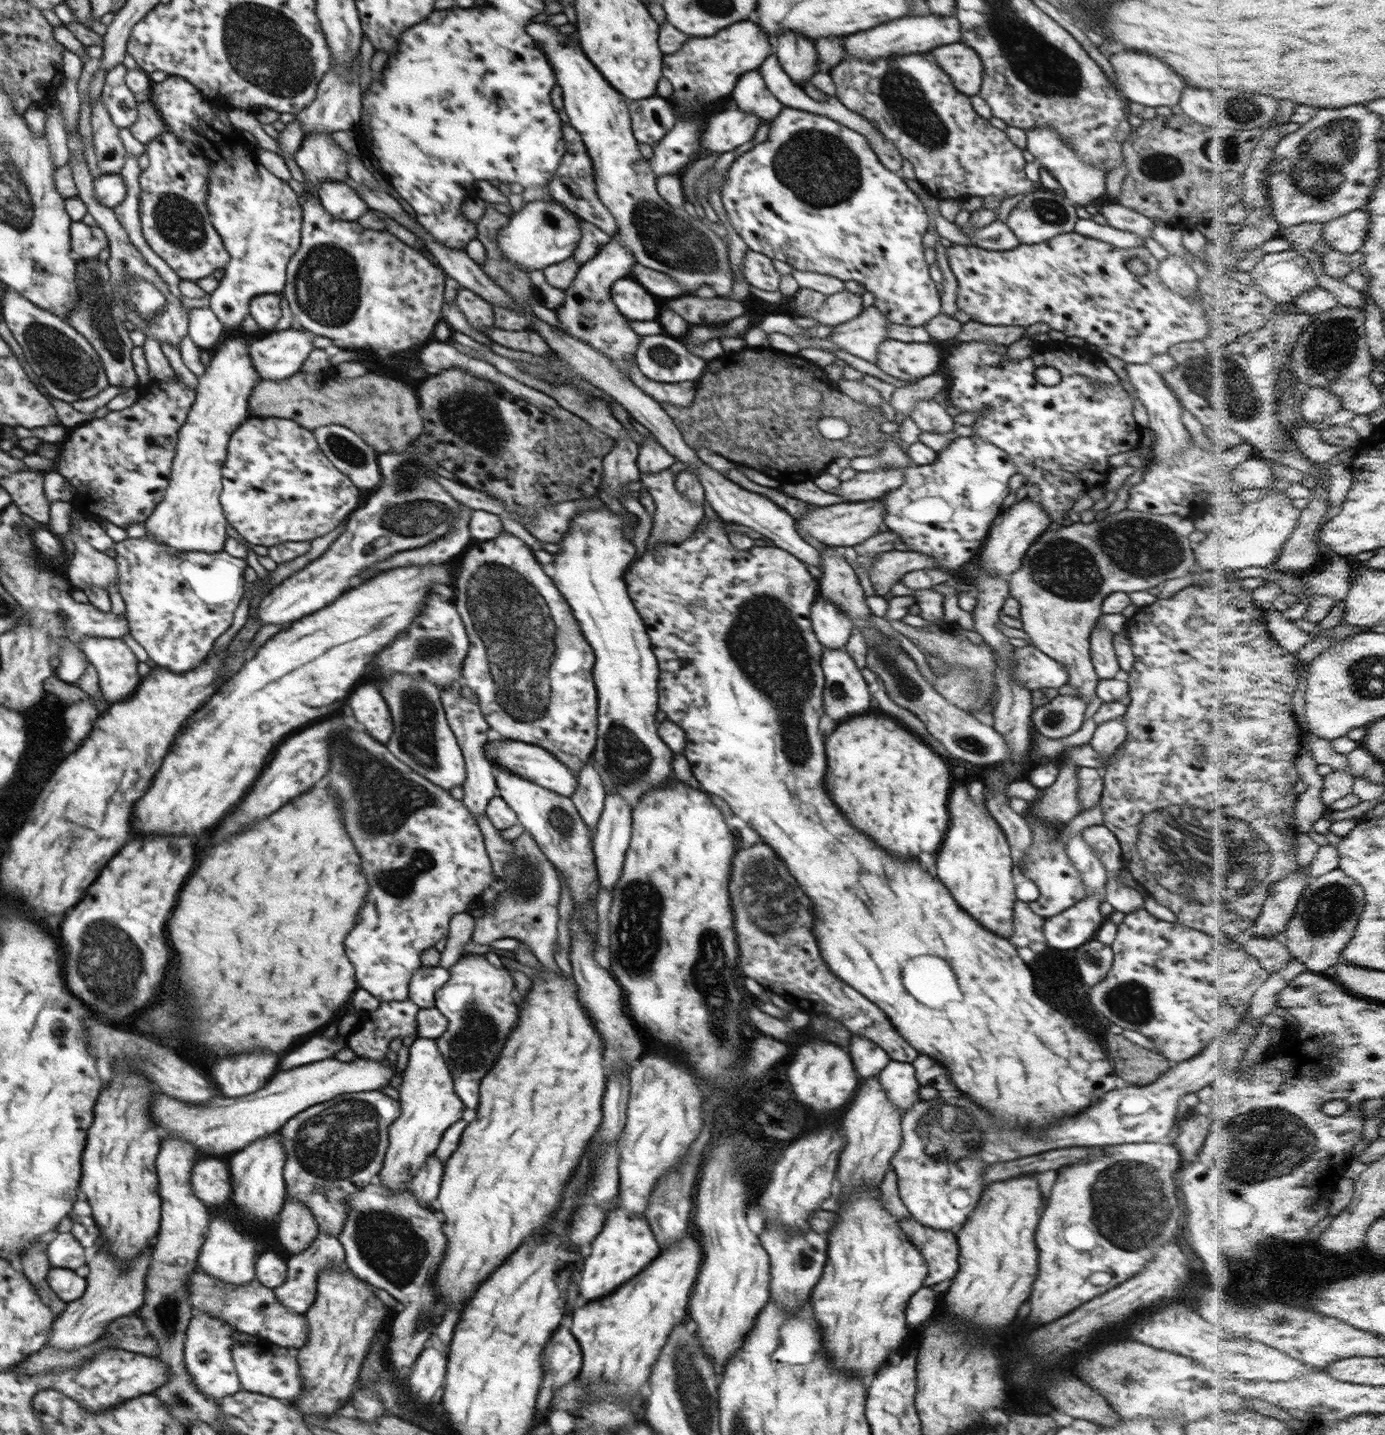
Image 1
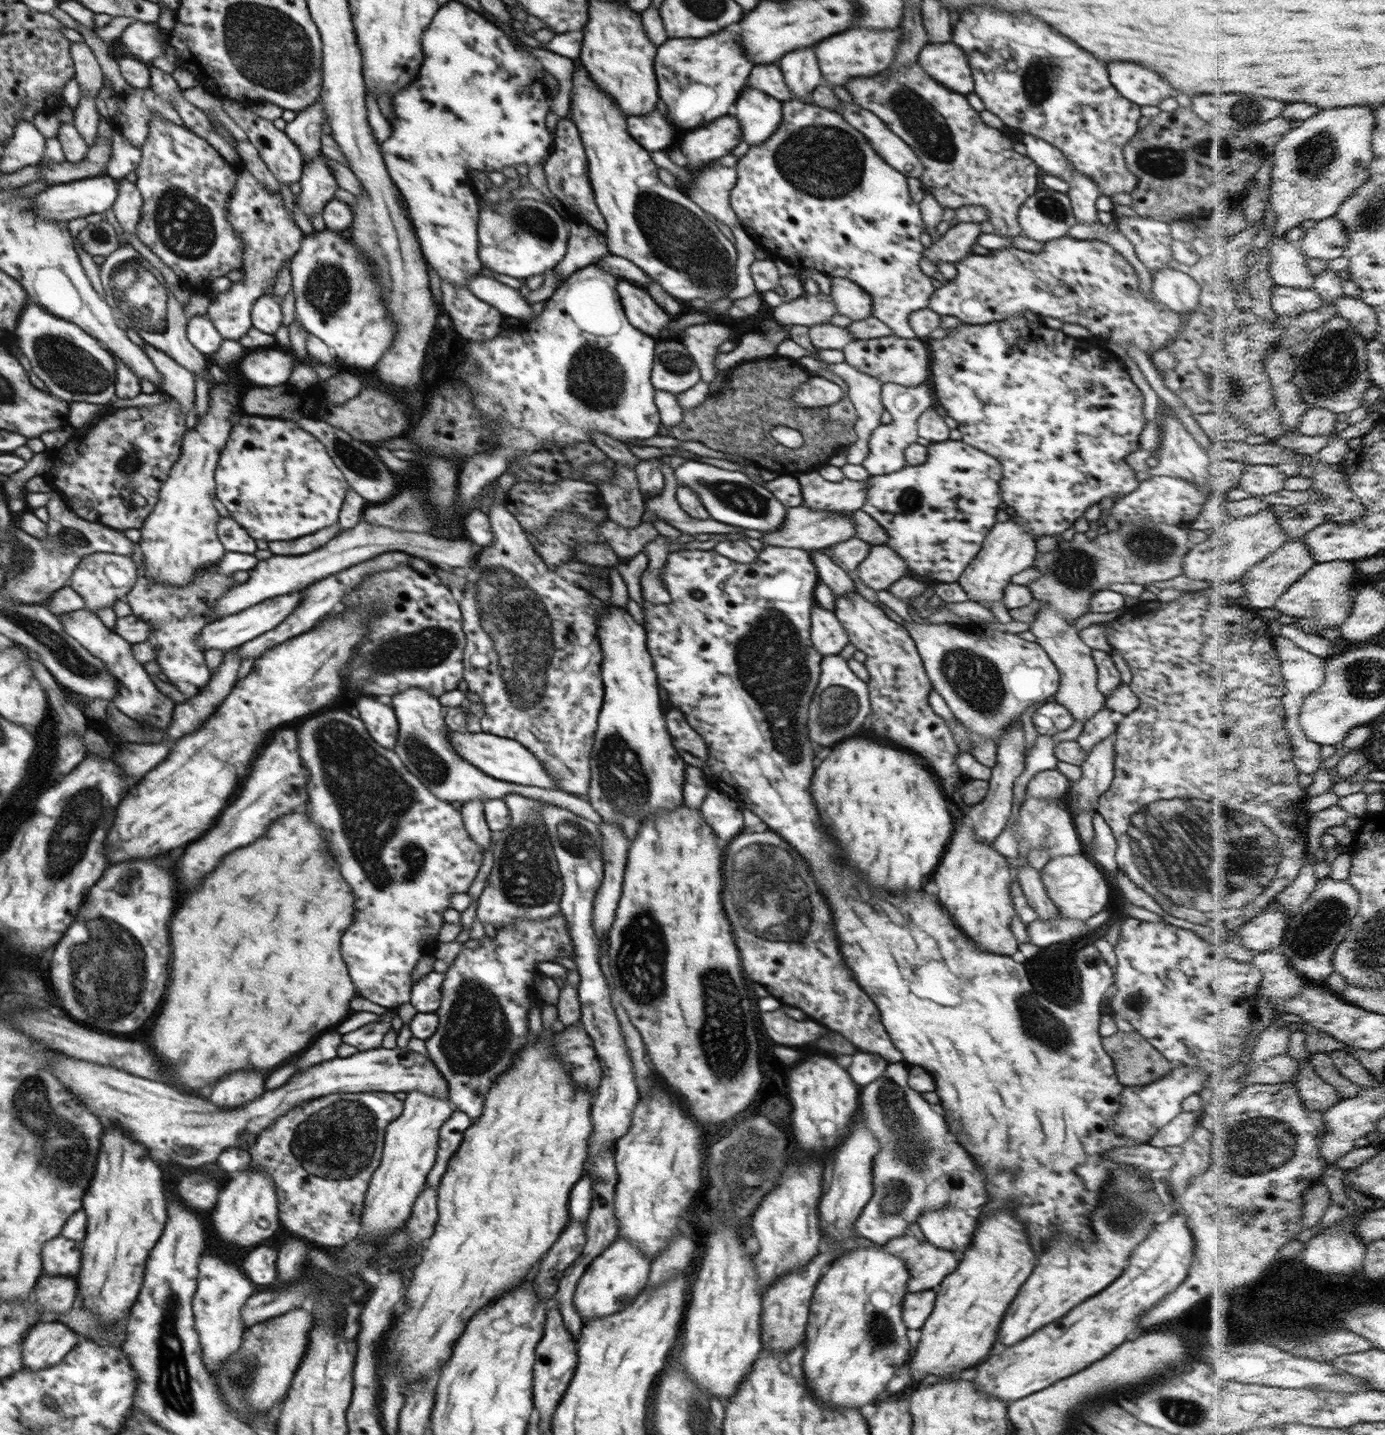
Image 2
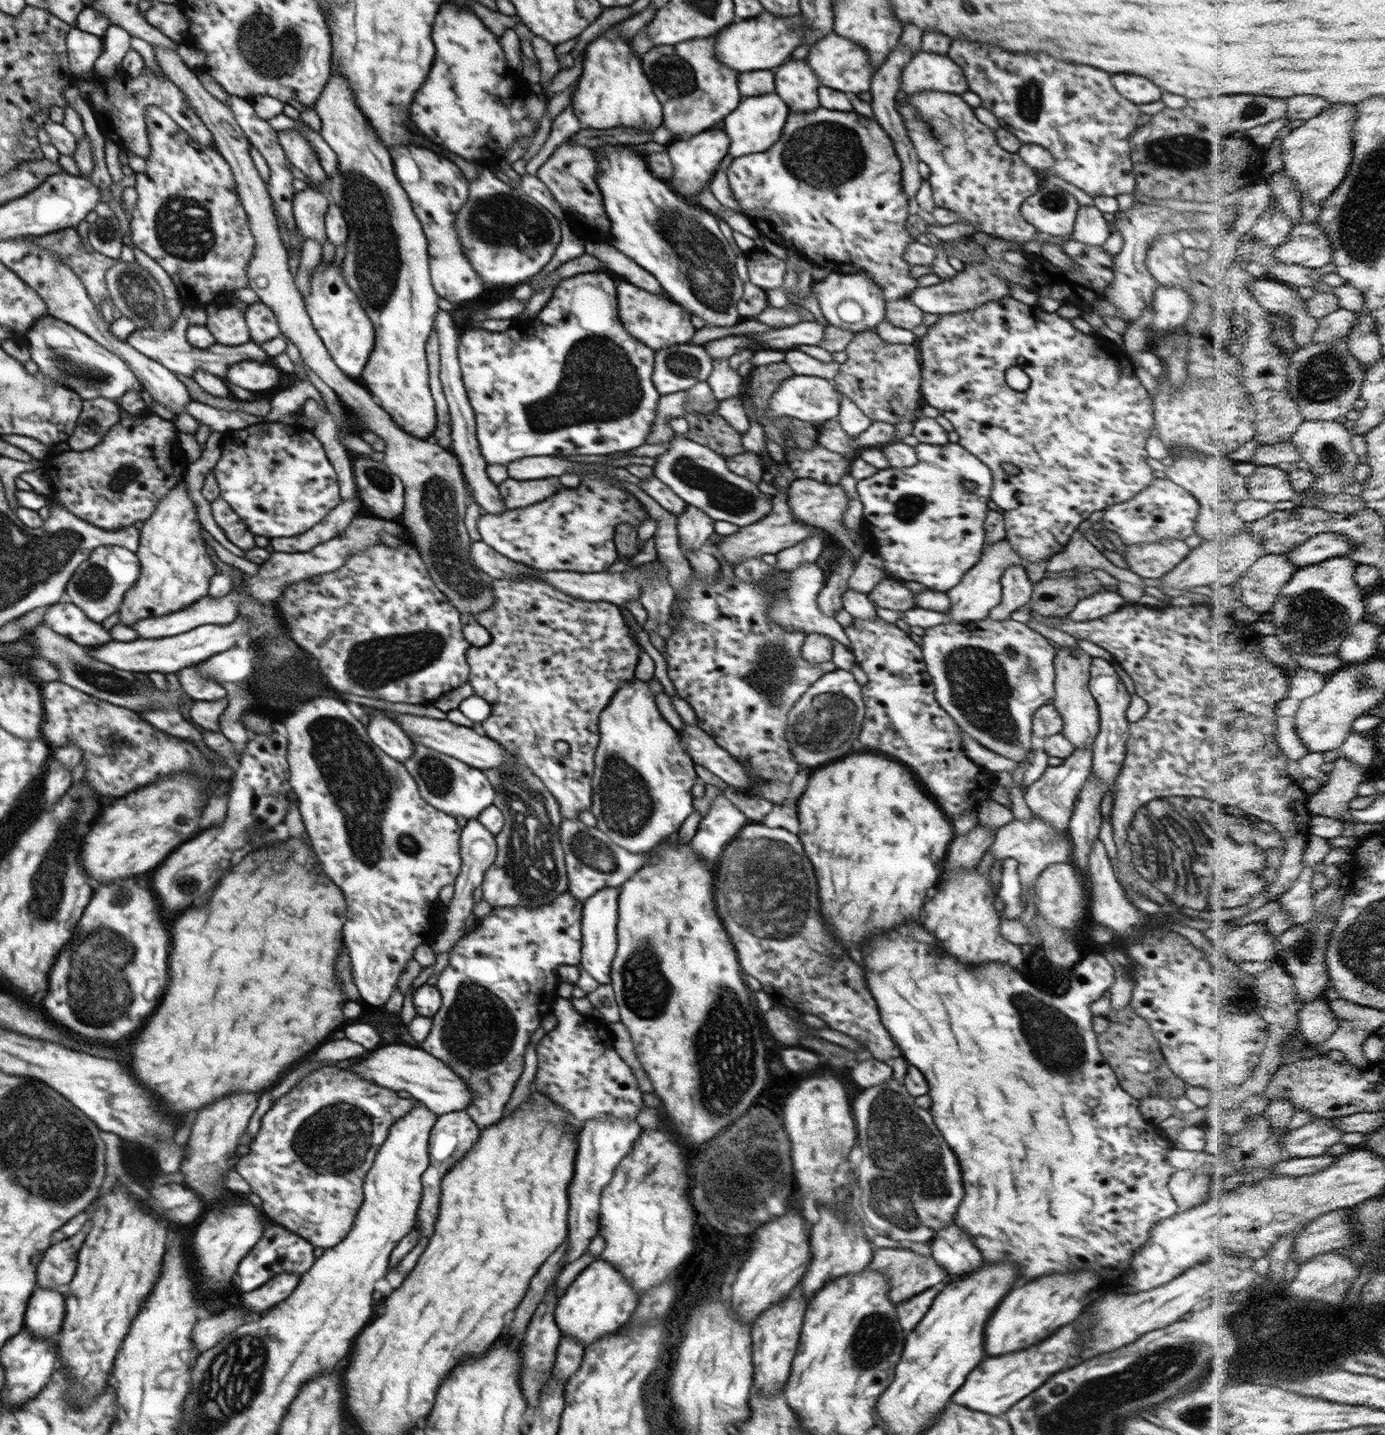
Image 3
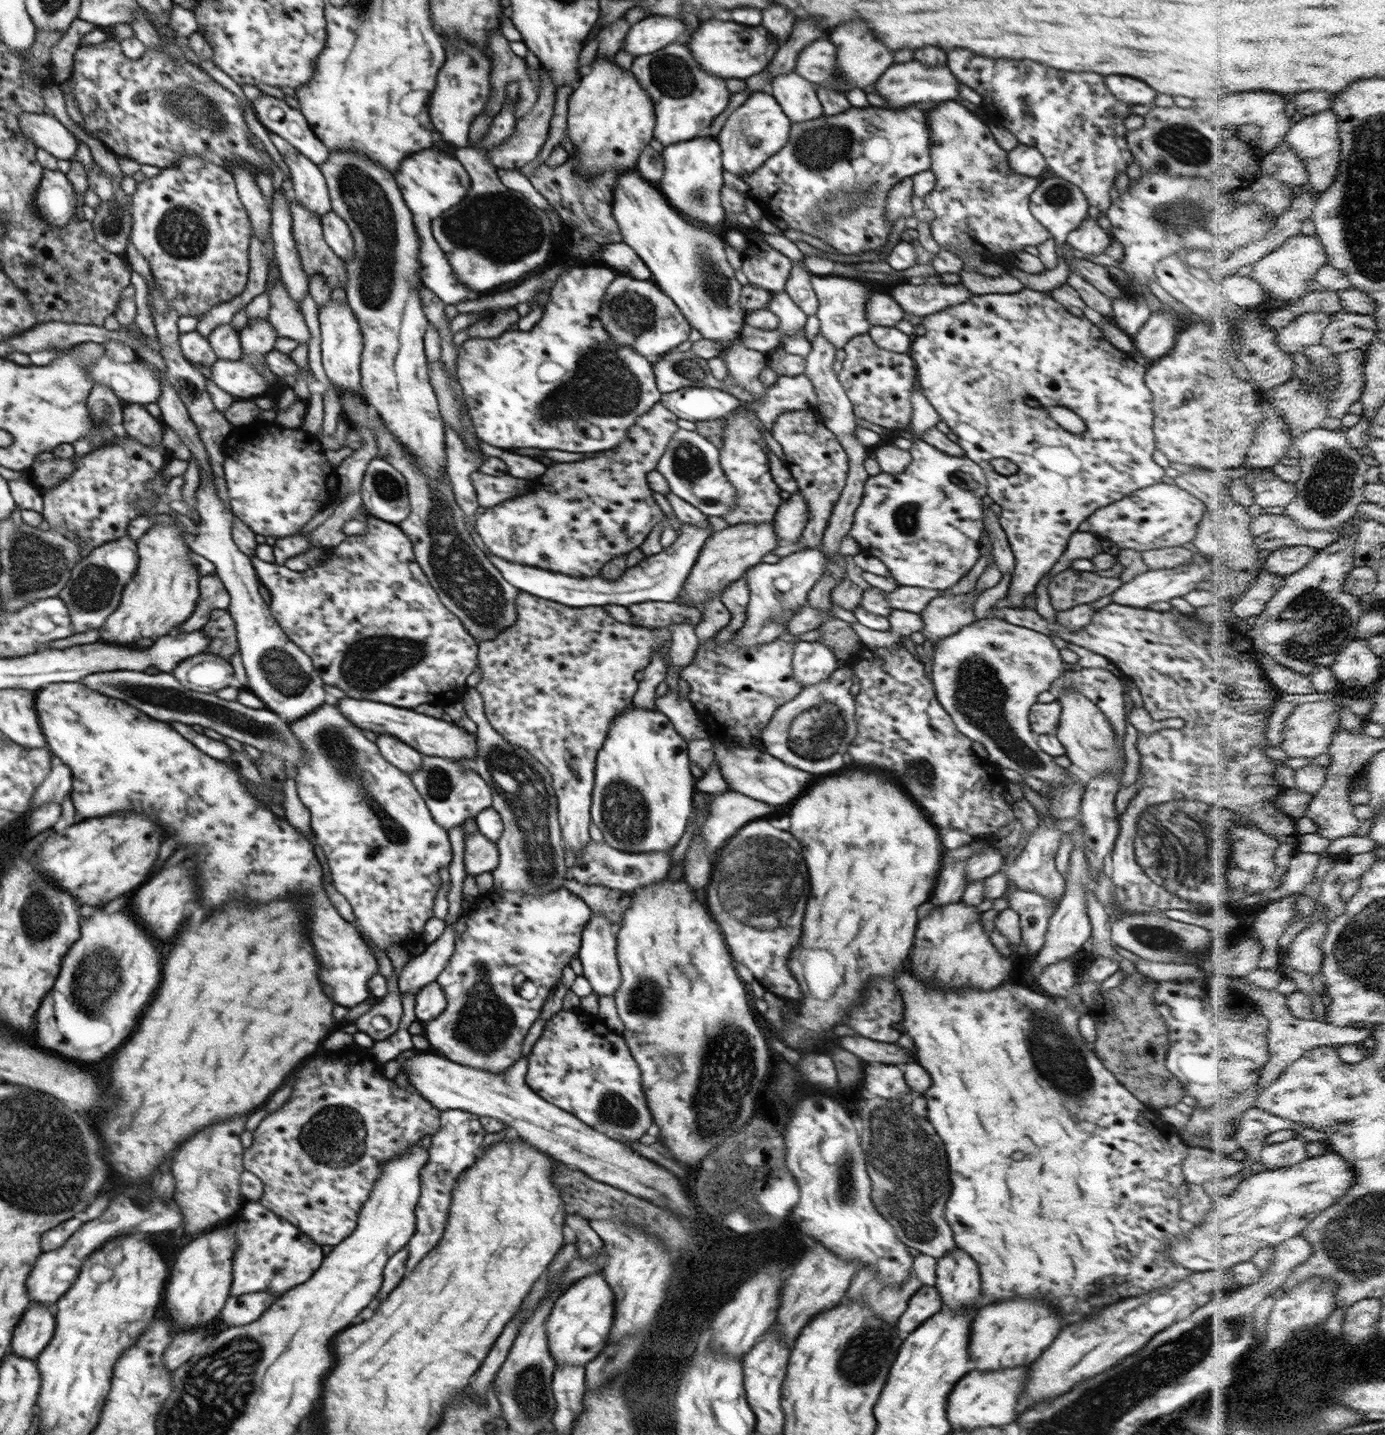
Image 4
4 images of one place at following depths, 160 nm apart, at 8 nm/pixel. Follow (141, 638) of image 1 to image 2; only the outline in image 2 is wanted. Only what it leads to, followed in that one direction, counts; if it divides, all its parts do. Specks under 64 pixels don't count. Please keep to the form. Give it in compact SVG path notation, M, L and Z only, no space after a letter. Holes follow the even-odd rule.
M138 544L130 556L137 564L138 579L124 601L131 606L132 615L153 626L152 634L146 642L157 650L156 662L161 672L166 674L169 682L186 698L197 695L210 682L211 674L204 659L204 650L195 642L196 637L203 626L220 619L215 614L215 602L229 591L229 588L236 586L231 574L236 570L253 569L259 560L254 554L226 551L218 564L196 574L193 581L186 586L172 586L147 578L147 573L143 570L143 554Z

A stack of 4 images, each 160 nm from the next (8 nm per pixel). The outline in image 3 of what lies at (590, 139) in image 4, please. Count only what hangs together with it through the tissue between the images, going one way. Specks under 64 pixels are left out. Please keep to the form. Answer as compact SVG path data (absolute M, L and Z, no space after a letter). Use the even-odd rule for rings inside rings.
M619 23L586 46L582 56L583 69L577 81L571 107L581 128L604 130L628 126L639 130L656 130L663 124L663 108L652 83L644 74L641 56L632 49L632 39L621 33Z

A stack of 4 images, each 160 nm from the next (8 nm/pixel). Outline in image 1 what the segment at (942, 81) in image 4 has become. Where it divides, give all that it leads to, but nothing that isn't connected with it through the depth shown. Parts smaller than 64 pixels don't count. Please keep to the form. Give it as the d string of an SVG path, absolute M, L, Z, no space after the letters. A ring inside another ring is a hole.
M956 42L934 48L932 56L958 92L969 97L979 94L984 77L983 64L972 48Z

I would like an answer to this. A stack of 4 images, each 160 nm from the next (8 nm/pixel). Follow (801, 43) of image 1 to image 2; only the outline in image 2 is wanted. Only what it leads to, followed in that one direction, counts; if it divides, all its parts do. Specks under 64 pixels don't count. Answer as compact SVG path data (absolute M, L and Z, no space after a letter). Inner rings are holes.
M806 47L788 52L778 61L779 69L782 71L786 86L795 96L807 98L811 92L820 84L824 83L814 48Z

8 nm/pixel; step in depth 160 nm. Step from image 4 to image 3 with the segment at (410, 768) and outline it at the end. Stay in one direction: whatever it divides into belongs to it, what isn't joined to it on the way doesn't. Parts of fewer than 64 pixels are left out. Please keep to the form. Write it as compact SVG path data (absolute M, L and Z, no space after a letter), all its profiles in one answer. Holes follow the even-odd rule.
M373 712L367 733L372 742L394 760L403 763L413 755L415 749L413 742L399 724L394 720L388 720L387 714Z

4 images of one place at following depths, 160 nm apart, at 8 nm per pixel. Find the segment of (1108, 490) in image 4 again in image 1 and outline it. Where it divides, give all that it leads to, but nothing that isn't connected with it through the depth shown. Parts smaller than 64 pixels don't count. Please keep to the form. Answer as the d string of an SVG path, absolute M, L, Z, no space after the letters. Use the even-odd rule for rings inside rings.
M974 341L969 343L961 343L958 346L950 347L950 350L946 352L946 356L942 362L942 371L947 375L947 379L950 380L950 392L948 392L949 403L952 403L952 407L958 408L961 413L964 412L978 412L984 411L984 414L972 424L974 429L974 435L980 437L982 440L987 440L990 444L994 444L997 448L1002 449L1006 455L1010 456L1010 459L1014 461L1016 465L1016 473L1026 476L1026 486L1028 493L1025 498L1030 500L1035 500L1039 502L1041 507L1052 516L1052 520L1066 519L1068 516L1068 510L1075 505L1075 502L1081 497L1081 494L1087 494L1095 486L1102 485L1108 481L1108 473L1112 469L1108 462L1111 456L1116 454L1136 451L1141 447L1141 434L1142 428L1136 423L1133 416L1134 400L1122 388L1120 384L1120 379L1116 373L1102 362L1101 358L1098 358L1098 354L1092 354L1092 350L1087 350L1085 346L1075 347L1069 344L1058 344L1052 345L1047 344L1048 347L1037 347L1035 351L1028 356L1028 358L1016 359L1007 361L1006 352L1008 352L1009 345L1003 345L998 343L993 343L992 341ZM1040 366L1051 366L1060 372L1062 380L1056 384L1056 386L1044 386L1040 384L1036 378L1034 378L1034 370L1040 368ZM1093 380L1100 381L1101 387L1093 384Z

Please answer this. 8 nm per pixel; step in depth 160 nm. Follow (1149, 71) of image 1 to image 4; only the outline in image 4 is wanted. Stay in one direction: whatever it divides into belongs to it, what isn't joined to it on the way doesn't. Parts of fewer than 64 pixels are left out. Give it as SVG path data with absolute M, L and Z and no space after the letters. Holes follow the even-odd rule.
M1106 76L1104 78L1108 84L1108 90L1120 101L1128 105L1145 104L1153 105L1156 92L1130 76Z

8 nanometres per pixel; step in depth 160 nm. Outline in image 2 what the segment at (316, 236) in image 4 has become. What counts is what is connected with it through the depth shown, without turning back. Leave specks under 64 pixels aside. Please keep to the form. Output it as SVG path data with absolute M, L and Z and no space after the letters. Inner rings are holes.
M322 153L318 158L303 163L299 183L302 191L295 196L294 202L309 218L321 214L325 204L335 198L334 192L339 188L336 176L328 168Z

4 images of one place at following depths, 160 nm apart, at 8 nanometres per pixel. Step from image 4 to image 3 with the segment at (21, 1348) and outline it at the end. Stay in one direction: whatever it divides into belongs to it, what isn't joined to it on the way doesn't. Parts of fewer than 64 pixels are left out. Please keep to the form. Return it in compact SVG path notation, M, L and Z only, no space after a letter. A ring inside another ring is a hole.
M36 1287L29 1300L23 1328L37 1338L51 1338L61 1331L65 1298L61 1288Z

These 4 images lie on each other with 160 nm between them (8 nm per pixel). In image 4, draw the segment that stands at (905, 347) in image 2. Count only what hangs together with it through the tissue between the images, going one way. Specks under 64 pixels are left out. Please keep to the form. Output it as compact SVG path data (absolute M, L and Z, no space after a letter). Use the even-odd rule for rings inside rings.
M860 334L843 348L846 358L837 375L853 407L855 419L882 426L888 430L904 429L912 418L912 389L917 387L917 366L910 353L894 353L874 344L871 336Z

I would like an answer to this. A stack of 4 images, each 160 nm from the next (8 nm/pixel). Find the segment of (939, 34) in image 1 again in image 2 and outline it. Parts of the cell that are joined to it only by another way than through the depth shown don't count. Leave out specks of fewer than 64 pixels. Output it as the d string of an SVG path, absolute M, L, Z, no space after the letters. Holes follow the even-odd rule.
M852 28L822 40L814 46L814 50L824 83L844 87L854 76L874 76L887 70L902 44L900 30L901 28Z

